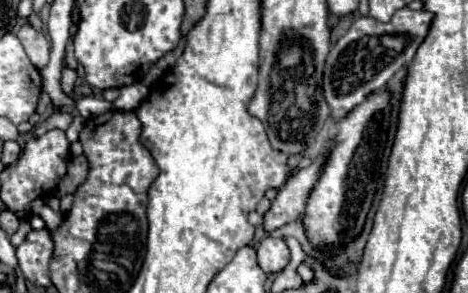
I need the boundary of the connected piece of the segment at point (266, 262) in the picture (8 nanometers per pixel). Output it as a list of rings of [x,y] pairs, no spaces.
[[[263,238],[257,248],[257,256],[261,270],[267,274],[277,274],[289,264],[289,248],[281,238]]]

